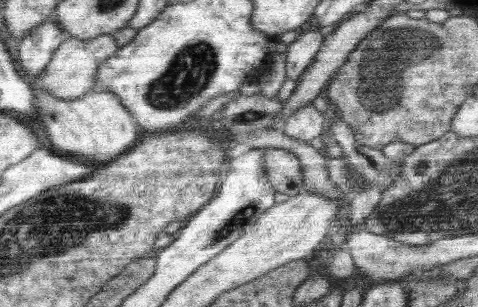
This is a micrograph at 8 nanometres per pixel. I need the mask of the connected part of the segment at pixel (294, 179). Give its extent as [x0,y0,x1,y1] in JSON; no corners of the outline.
[265,148,303,196]

